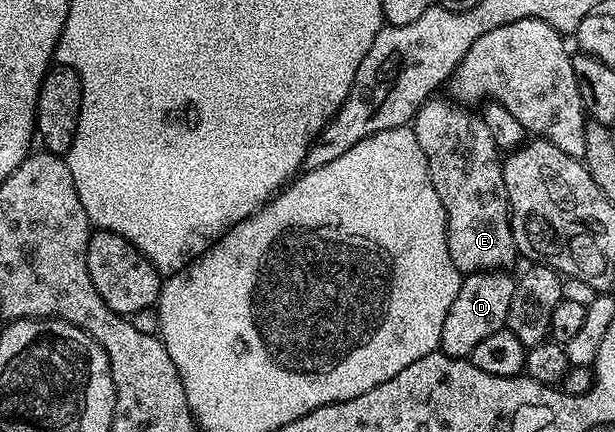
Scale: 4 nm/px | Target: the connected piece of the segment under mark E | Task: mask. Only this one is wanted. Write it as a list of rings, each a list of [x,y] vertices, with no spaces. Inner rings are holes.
[[[430,97],[421,104],[417,116],[413,118],[412,128],[419,141],[419,149],[429,159],[431,185],[435,185],[435,193],[439,193],[439,201],[443,201],[445,220],[447,221],[447,249],[451,253],[451,261],[462,273],[475,271],[500,272],[509,269],[513,258],[518,258],[519,249],[513,240],[513,230],[509,224],[509,203],[505,200],[505,186],[501,172],[502,156],[491,141],[491,132],[481,120],[480,114],[471,112],[452,98],[437,99]]]

